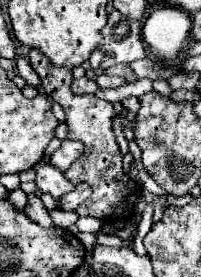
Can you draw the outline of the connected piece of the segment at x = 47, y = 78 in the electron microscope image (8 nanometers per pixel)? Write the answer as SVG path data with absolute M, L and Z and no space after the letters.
M32 49L28 55L28 61L32 69L38 73L42 79L42 89L48 97L58 101L66 113L66 125L68 125L68 139L82 141L86 145L84 153L68 171L64 171L66 179L72 181L74 185L78 183L88 183L92 187L90 201L84 201L76 213L78 215L92 215L100 219L118 219L118 217L132 217L134 205L138 201L138 185L124 175L122 171L122 155L116 143L116 135L112 131L112 117L114 109L112 103L98 99L96 95L74 95L70 91L72 85L72 71L66 67L54 67L46 57L38 51Z

